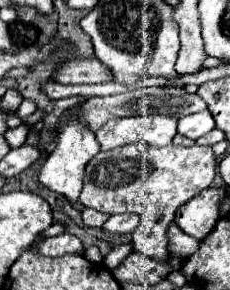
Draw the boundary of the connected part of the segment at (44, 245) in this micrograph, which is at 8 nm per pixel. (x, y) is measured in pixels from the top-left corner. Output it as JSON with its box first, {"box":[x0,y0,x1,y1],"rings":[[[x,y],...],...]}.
{"box":[32,233,84,257],"rings":[[[60,233],[56,237],[36,241],[36,243],[32,243],[32,249],[38,255],[46,255],[46,257],[62,257],[62,255],[68,255],[68,253],[82,255],[84,253],[84,247],[82,247],[80,239],[70,235],[70,233]]]}

